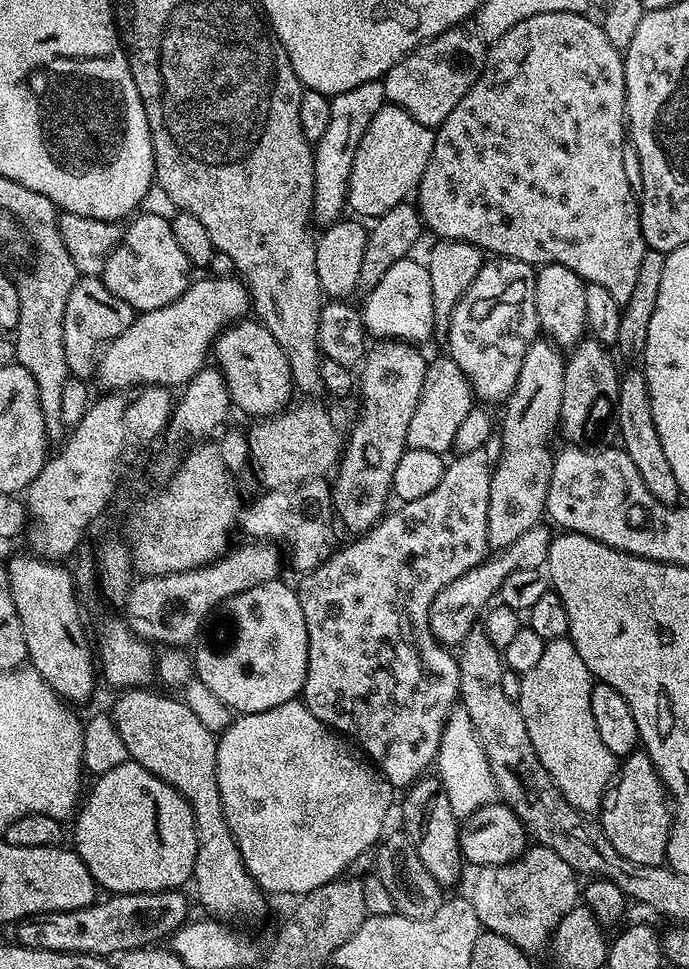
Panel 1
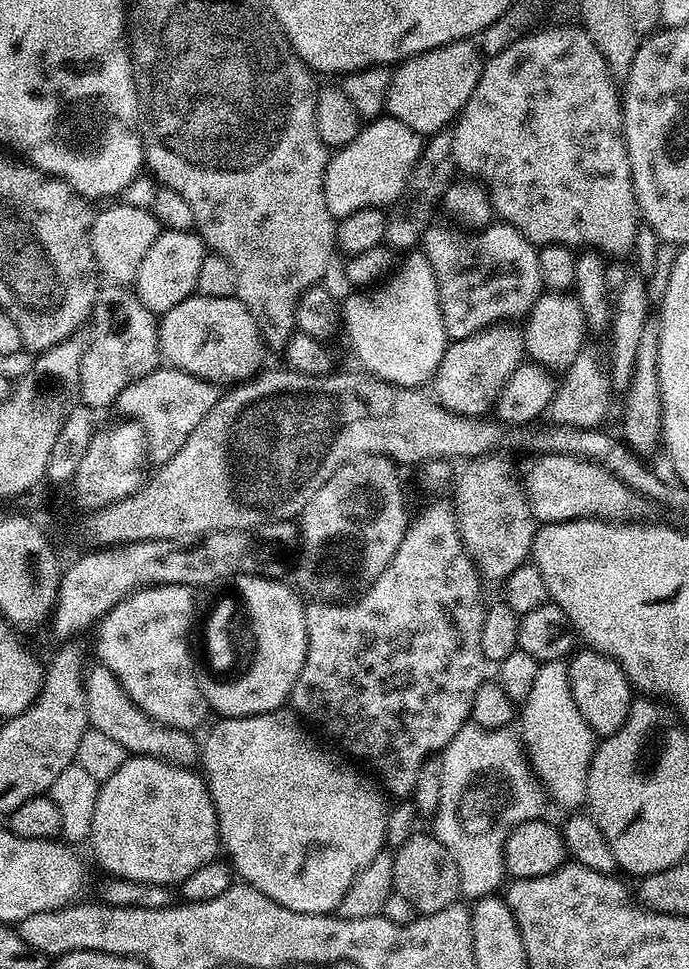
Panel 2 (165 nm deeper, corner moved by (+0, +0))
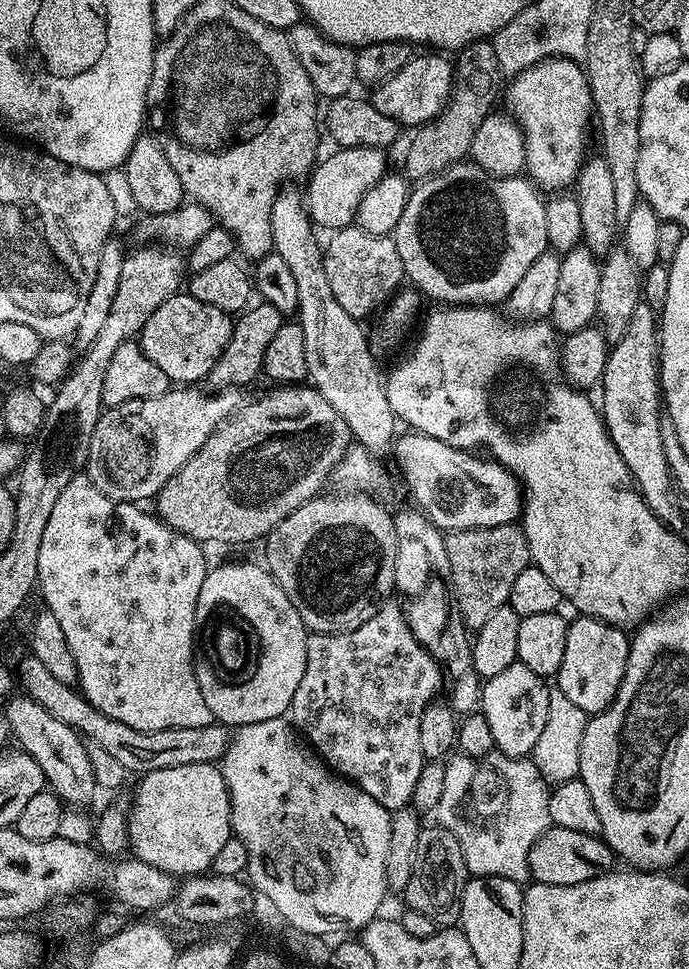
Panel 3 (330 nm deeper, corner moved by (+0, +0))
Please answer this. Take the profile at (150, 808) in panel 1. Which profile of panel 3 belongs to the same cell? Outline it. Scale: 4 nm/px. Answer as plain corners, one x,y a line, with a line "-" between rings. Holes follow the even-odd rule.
191,764
190,766
170,766
166,770
154,770
145,772
139,777
136,784
136,797
132,800
132,808
128,812
128,843
133,857
142,862
150,862
150,866
158,866
158,870
166,870
174,878
187,878
189,876
198,876
207,873
212,867
214,858
219,853
220,847
227,840
233,839
232,831
232,807
228,801
228,791
224,775
220,773
216,764

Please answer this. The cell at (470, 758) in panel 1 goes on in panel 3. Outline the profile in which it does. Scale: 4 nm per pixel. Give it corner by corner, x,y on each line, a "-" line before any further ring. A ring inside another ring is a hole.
493,750
481,759
472,759
463,754
453,755
445,763
445,785
434,816
437,823
453,834
462,846
463,860
469,875
506,877
522,884
529,879
528,854
530,846
551,827
549,794
550,785
531,759
502,755

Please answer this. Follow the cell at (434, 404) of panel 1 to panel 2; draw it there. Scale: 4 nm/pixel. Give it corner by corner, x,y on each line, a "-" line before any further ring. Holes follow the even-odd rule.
501,322
449,343
434,377
434,396
442,407
458,416
483,417
493,411
506,382
526,360
524,334
516,327
515,323

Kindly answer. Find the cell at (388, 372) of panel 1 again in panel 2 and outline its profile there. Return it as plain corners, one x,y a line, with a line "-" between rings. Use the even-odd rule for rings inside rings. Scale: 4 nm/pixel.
359,456
358,459
351,460
346,466
338,469
330,478
330,482
326,482
326,486
322,486
322,490
318,490
318,494
314,498
310,498
310,502
306,502
304,511
298,517
300,543
298,545
298,555
295,557
295,560
297,560
296,581
294,581
295,587
305,597
311,598
313,601
347,601
349,598
355,597
357,594
363,592
365,588
371,586
378,578
378,574
382,574
382,570
386,570
386,566
390,566
390,558
394,558
398,546
402,546
402,538
406,534
410,523
410,515
408,516
407,510
404,509
404,488
400,485
400,476
396,471
398,471
397,465
389,460
387,456

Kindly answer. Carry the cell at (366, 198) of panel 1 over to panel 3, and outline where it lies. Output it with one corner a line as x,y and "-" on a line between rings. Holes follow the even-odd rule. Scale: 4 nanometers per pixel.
337,147
328,157
321,159
307,177
306,203
308,217
317,229
339,230
355,221
358,202
362,202
366,190
374,186
389,171
385,149

